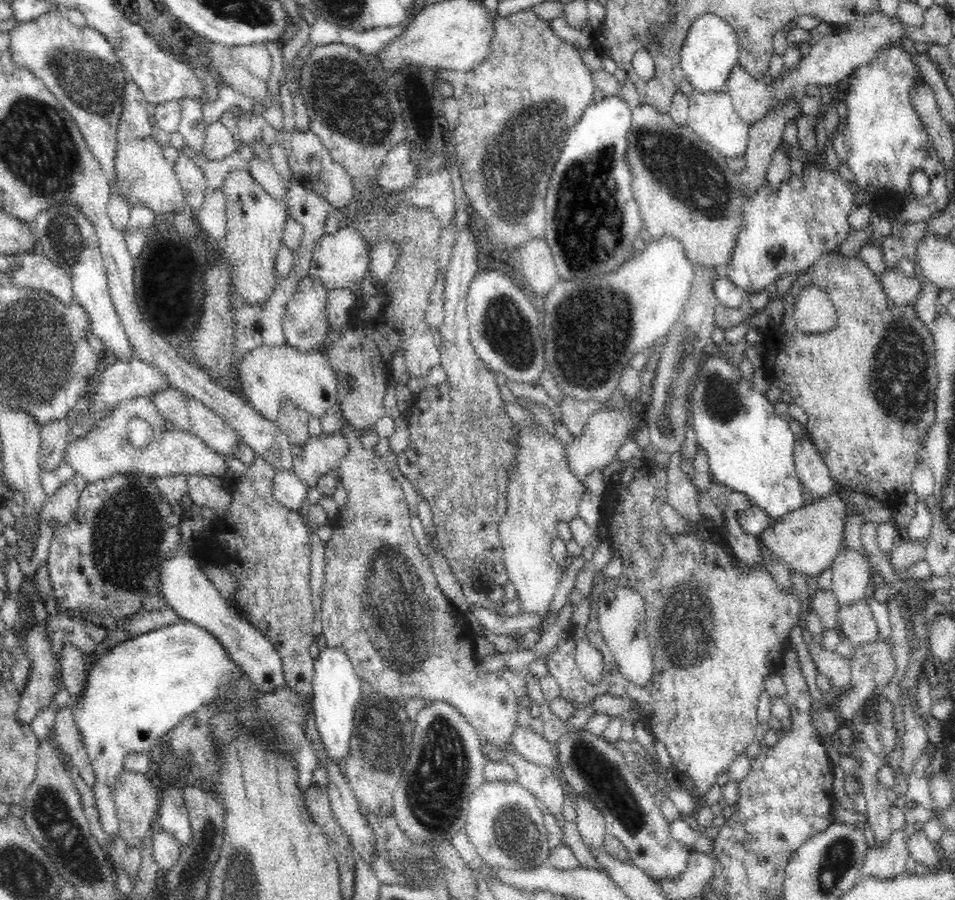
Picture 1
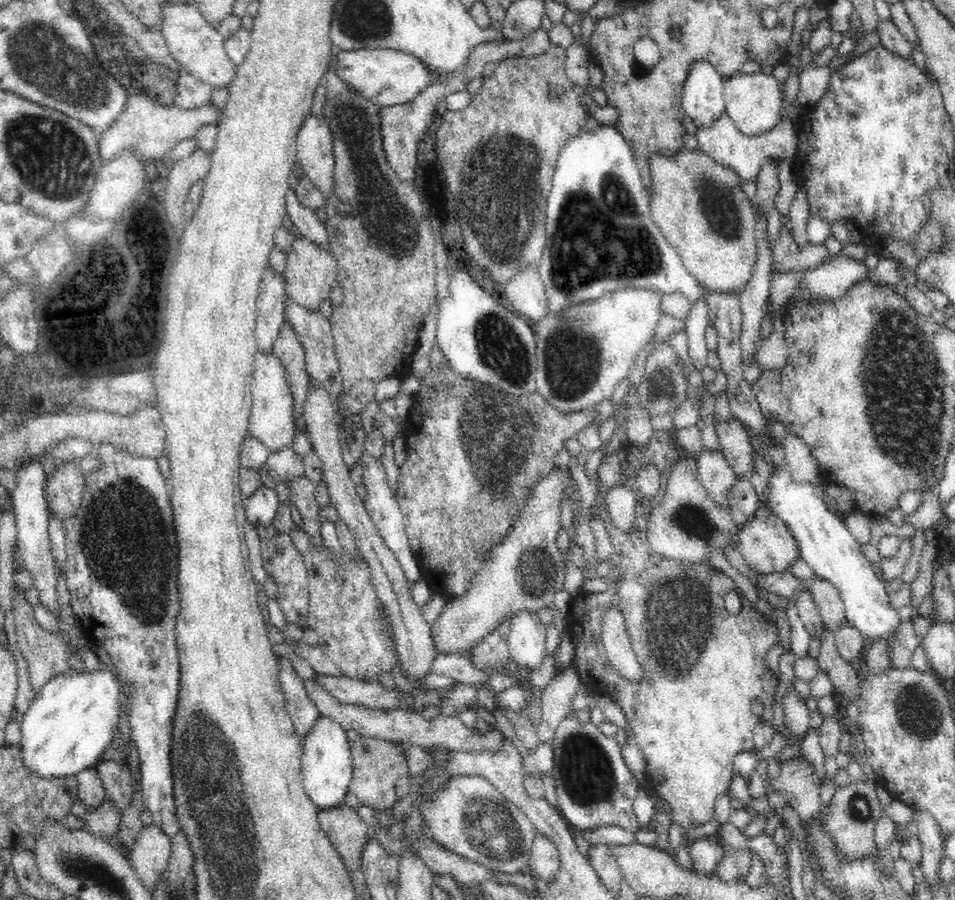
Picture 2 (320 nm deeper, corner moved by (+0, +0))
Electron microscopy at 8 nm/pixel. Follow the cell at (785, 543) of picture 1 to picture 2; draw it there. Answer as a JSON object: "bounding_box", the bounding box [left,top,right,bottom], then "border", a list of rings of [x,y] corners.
{"bounding_box":[736,506,801,574],"border":[[[763,506],[755,513],[750,523],[744,524],[736,536],[738,551],[742,559],[759,574],[775,574],[788,571],[801,558],[795,536],[782,521],[774,518]]]}

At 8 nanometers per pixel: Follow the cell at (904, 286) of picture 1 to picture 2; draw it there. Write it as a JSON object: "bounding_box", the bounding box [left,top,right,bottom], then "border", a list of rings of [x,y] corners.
{"bounding_box":[790,253,882,304],"border":[[[840,253],[829,257],[818,268],[802,272],[790,304],[810,297],[836,301],[858,281],[871,282],[874,286],[882,285],[874,276],[874,268],[870,270],[868,264],[864,264],[862,260],[854,260],[848,254]]]}

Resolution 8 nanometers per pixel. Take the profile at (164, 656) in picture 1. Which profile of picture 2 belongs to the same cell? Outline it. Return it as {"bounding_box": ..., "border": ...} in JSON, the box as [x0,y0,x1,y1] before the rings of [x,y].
{"bounding_box":[18,663,132,777],"border":[[[103,663],[100,668],[84,670],[83,673],[76,669],[66,669],[48,680],[38,696],[30,702],[27,712],[18,716],[24,765],[36,771],[36,775],[44,777],[75,776],[81,770],[94,769],[94,766],[102,760],[104,752],[112,748],[116,734],[120,734],[122,714],[128,720],[130,688],[132,688],[132,681],[126,681],[120,675],[118,667],[110,668]]]}

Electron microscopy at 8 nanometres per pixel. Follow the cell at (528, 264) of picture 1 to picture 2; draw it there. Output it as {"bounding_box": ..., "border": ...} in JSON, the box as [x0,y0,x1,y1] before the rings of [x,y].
{"bounding_box":[503,266,548,321],"border":[[[535,266],[516,273],[510,282],[504,285],[503,297],[506,298],[509,308],[522,314],[529,321],[538,320],[546,316],[548,299],[544,281]]]}

